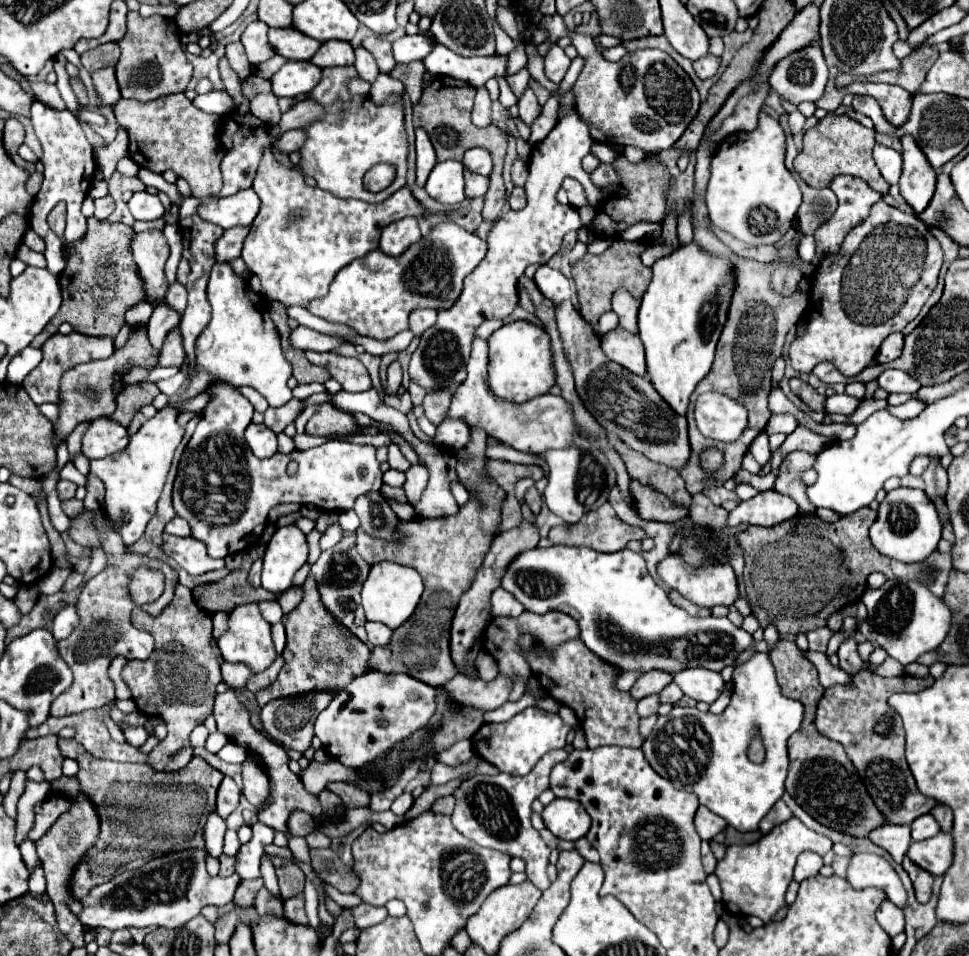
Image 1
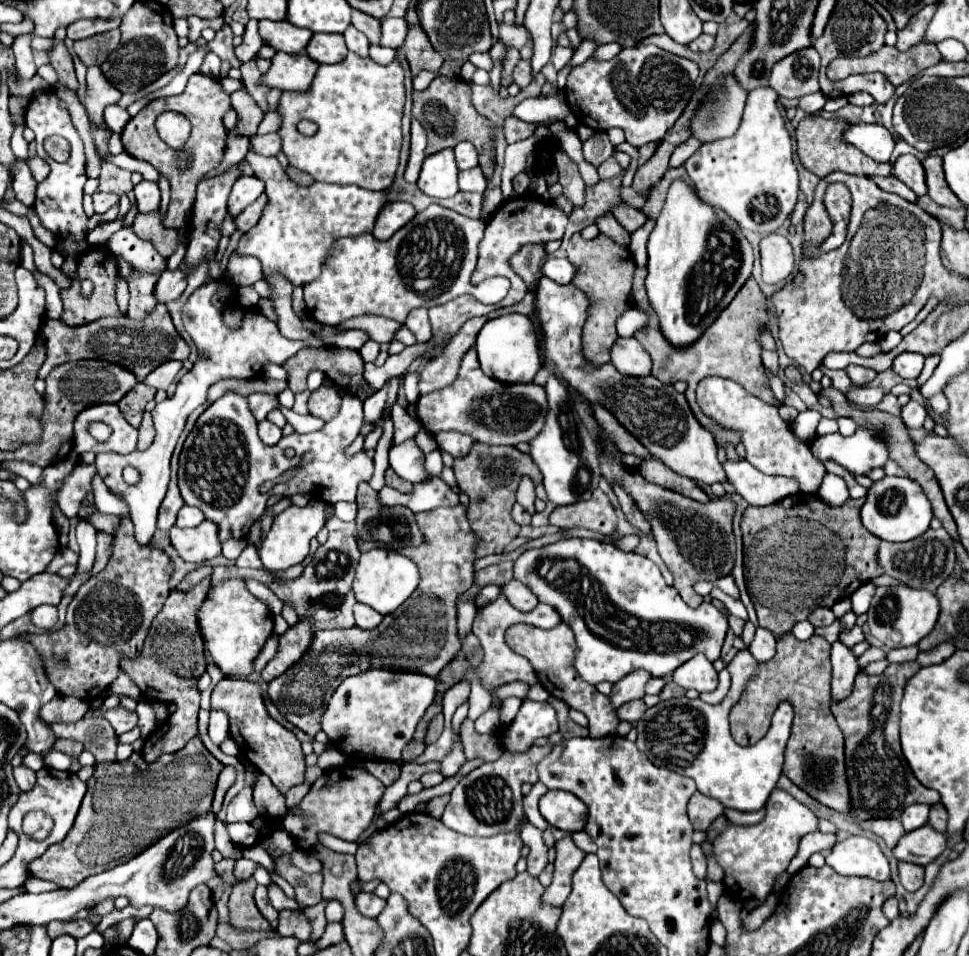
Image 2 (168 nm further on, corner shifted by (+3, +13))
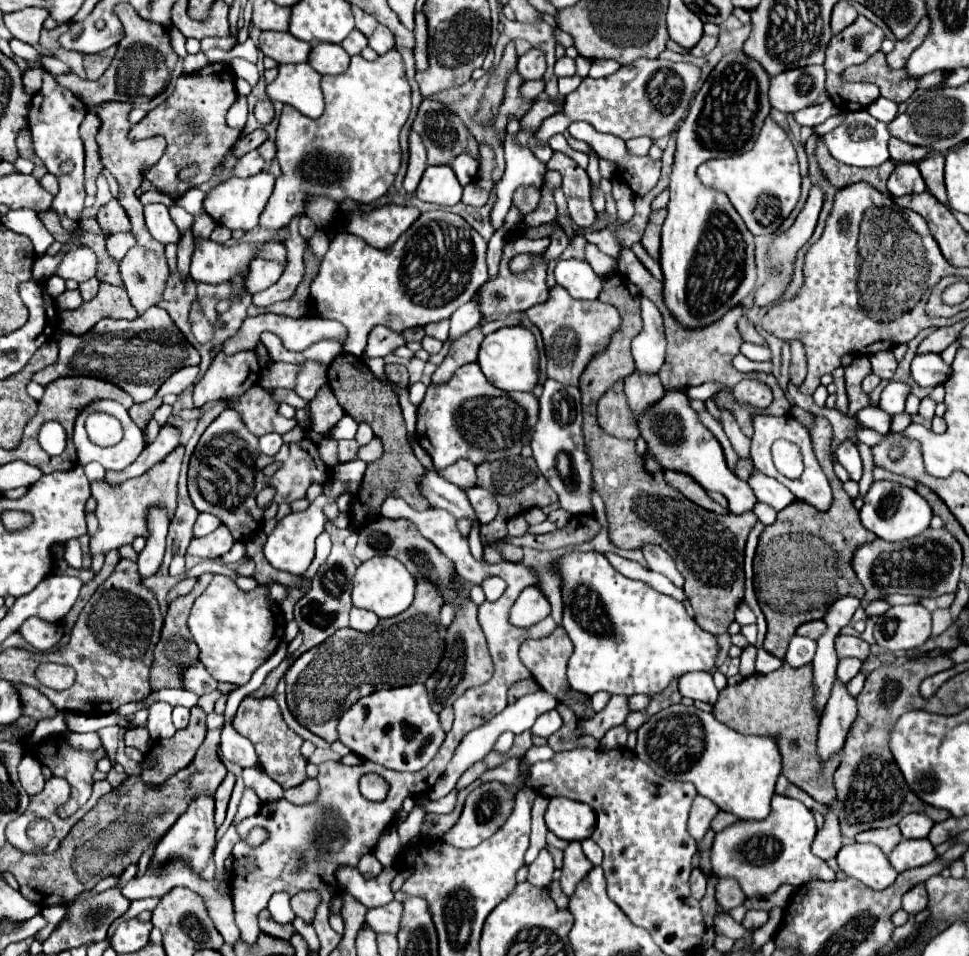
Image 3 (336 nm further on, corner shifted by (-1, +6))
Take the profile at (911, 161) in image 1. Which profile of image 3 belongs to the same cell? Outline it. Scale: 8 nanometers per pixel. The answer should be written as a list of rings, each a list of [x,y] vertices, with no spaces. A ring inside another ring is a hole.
[[[898,164],[894,174],[888,178],[888,192],[890,196],[906,196],[926,192],[926,184],[916,164]]]

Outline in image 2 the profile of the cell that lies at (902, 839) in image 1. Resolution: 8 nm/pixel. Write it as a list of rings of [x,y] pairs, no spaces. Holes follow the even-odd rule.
[[[868,819],[868,821],[862,821],[860,825],[862,829],[872,831],[878,837],[882,837],[890,849],[894,849],[900,837],[906,833],[900,819]]]

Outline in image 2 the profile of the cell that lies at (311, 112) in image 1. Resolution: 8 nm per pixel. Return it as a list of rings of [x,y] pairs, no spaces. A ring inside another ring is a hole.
[[[268,111],[264,115],[264,119],[260,121],[260,125],[258,125],[258,135],[266,135],[266,133],[272,133],[272,131],[278,131],[280,123],[282,123],[280,113],[278,111]]]

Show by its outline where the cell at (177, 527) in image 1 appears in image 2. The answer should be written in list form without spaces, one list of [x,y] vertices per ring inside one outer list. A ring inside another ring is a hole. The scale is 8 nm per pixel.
[[[184,505],[180,509],[180,515],[176,517],[176,527],[196,527],[204,521],[204,515],[200,509],[196,507],[190,507],[190,505]]]

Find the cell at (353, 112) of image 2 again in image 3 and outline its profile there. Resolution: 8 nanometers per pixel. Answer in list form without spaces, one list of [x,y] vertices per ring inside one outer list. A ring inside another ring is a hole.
[[[396,48],[378,56],[374,62],[364,60],[362,56],[354,56],[350,68],[340,76],[322,76],[322,92],[324,92],[324,114],[318,120],[312,120],[300,114],[294,106],[284,106],[276,146],[282,174],[276,178],[274,194],[260,216],[262,228],[284,228],[290,224],[294,216],[300,216],[306,210],[306,200],[312,196],[326,196],[334,202],[344,202],[344,198],[368,204],[386,194],[392,186],[396,172],[400,168],[400,142],[398,134],[408,120],[410,114],[410,86],[404,74],[404,62]]]

